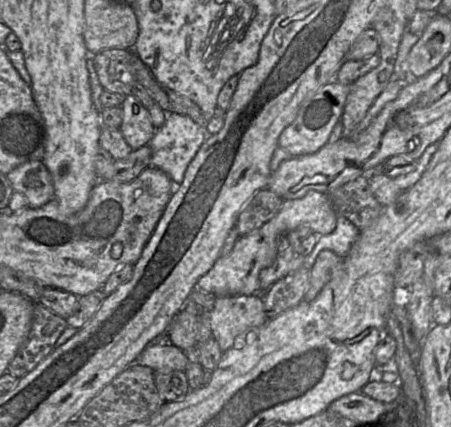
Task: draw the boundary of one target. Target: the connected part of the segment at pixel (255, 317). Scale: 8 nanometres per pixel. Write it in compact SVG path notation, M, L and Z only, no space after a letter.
M260 294L217 296L210 312L201 312L199 320L209 322L211 337L222 352L228 350L240 334L265 324L269 318Z

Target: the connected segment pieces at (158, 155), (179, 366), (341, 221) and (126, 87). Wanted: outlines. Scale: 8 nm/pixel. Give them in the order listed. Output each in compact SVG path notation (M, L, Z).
M166 113L164 124L155 130L147 144L152 152L150 166L162 170L180 186L188 165L206 138L204 128L189 116Z
M168 341L155 342L146 347L136 363L149 367L155 372L185 372L189 361L185 351L175 347Z
M337 213L335 229L330 234L317 237L317 242L311 253L305 257L303 266L311 268L317 255L322 250L331 250L344 258L357 240L358 235L357 227Z
M106 49L92 58L99 82L105 91L127 96L135 83L132 50Z

